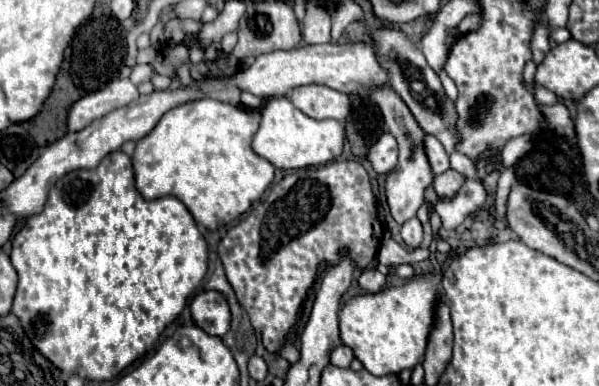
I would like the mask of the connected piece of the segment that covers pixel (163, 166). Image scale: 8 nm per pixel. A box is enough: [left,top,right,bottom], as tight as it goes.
[133,99,275,229]

